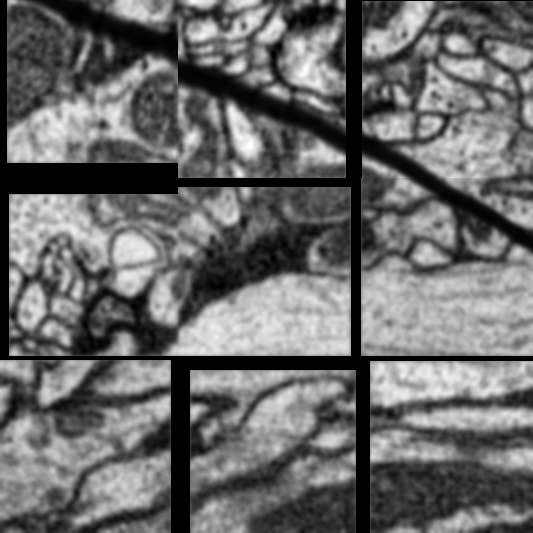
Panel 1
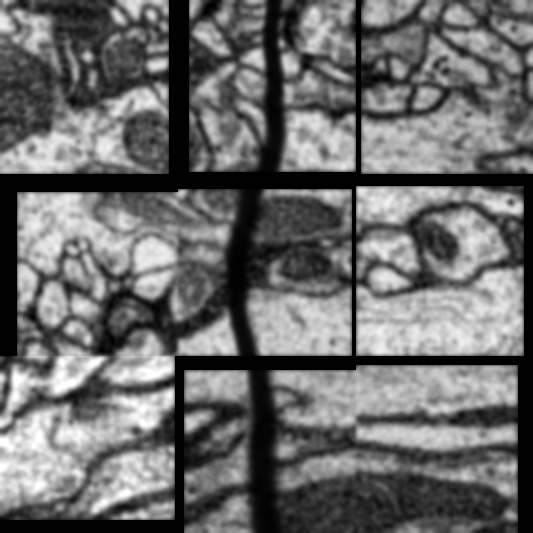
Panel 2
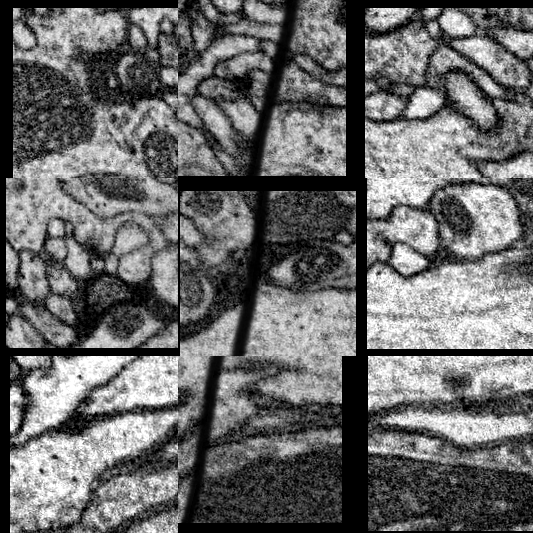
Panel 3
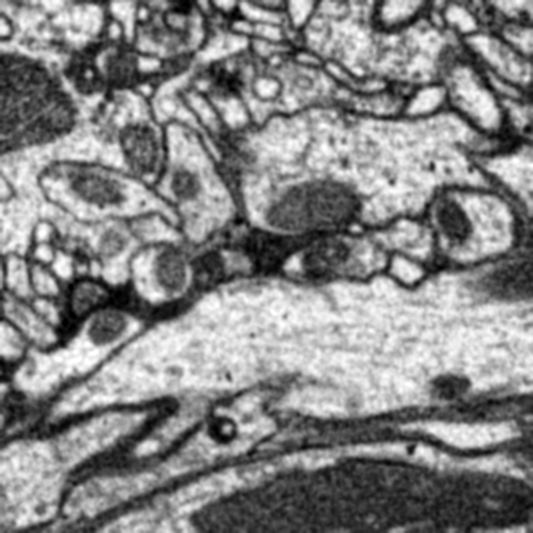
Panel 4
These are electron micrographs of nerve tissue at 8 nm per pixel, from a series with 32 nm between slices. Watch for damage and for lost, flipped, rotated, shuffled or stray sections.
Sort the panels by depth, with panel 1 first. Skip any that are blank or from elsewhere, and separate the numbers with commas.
1, 2, 3, 4

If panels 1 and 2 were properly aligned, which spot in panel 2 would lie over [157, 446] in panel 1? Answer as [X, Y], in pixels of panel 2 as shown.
[190, 458]

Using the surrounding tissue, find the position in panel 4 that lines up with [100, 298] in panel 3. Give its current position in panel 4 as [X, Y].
[84, 303]

